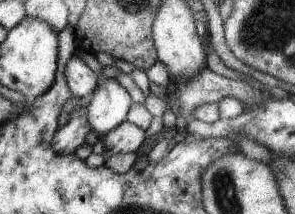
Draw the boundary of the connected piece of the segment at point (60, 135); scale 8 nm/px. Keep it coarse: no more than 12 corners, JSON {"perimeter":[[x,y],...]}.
{"perimeter":[[87,108],[74,110],[50,142],[58,155],[72,155],[86,143],[92,126]]}

